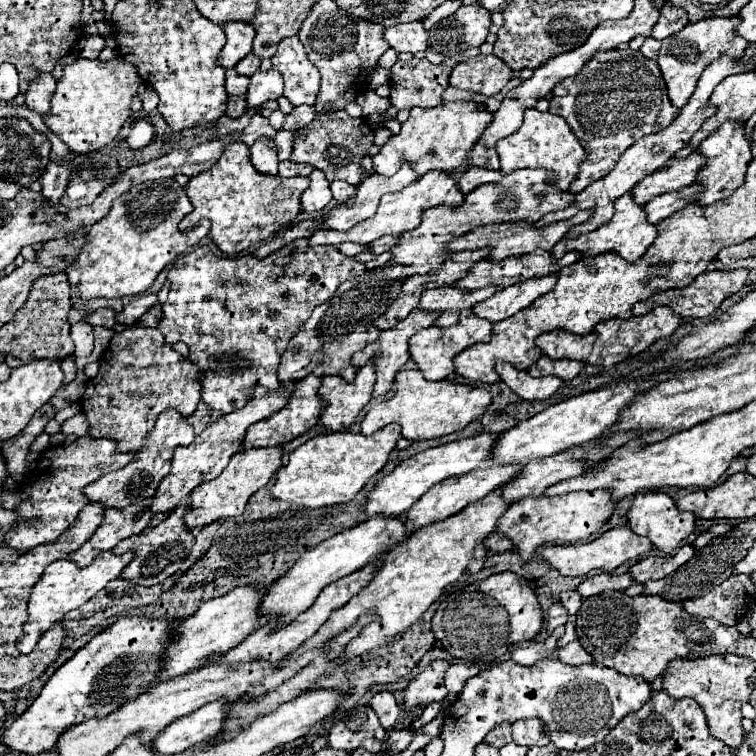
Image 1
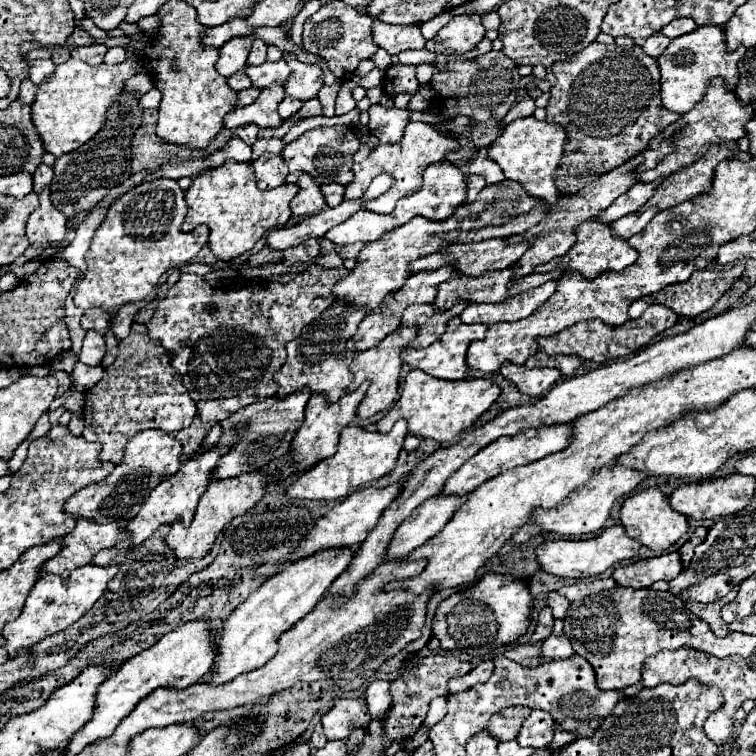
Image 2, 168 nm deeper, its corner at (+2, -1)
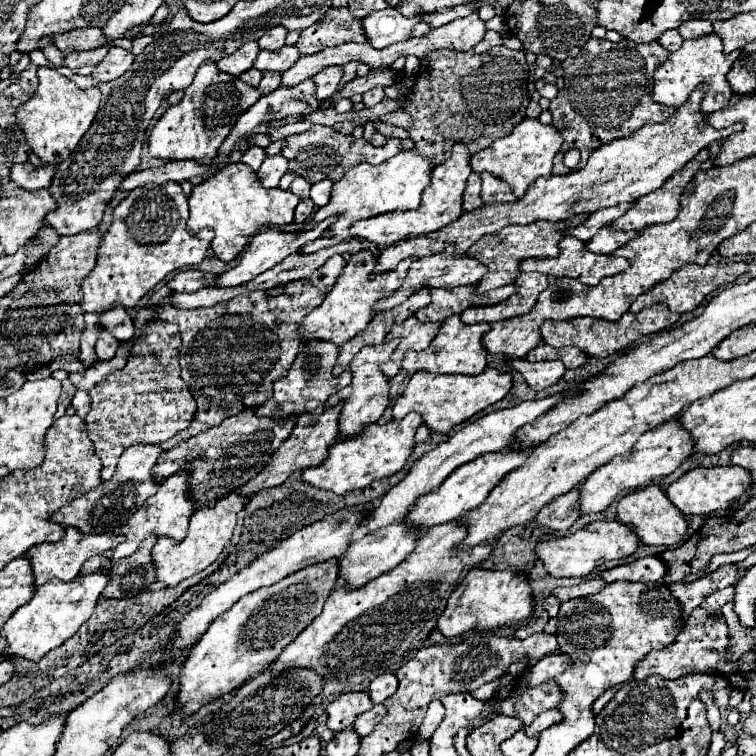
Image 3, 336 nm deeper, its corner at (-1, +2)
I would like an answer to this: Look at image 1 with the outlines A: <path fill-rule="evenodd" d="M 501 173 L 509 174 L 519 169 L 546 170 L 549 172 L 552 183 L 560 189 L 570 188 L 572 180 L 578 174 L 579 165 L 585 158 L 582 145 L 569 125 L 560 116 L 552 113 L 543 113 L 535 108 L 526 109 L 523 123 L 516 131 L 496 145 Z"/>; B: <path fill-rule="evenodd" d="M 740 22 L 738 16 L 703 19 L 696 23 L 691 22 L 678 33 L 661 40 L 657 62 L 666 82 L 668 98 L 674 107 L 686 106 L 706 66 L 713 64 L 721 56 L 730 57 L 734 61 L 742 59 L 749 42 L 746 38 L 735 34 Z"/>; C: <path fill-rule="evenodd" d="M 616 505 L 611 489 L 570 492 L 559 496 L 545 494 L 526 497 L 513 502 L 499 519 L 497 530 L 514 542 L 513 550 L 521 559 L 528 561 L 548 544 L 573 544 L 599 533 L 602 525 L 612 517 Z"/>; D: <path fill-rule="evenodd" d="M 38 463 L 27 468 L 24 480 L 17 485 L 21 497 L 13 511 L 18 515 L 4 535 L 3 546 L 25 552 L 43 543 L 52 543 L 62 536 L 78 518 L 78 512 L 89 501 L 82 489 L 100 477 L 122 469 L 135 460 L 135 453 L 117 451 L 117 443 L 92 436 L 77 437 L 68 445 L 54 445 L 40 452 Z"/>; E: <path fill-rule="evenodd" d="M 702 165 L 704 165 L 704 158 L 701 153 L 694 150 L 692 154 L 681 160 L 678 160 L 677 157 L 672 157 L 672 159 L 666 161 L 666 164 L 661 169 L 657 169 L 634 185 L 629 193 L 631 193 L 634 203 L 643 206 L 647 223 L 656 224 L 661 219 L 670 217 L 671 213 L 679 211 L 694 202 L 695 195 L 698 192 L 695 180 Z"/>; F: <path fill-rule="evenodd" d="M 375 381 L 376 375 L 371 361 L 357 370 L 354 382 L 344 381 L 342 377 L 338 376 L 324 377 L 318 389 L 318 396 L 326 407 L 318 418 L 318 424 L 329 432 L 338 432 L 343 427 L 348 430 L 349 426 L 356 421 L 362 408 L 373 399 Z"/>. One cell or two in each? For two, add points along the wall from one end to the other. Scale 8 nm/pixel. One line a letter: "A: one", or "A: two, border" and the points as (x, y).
A: one
B: one
C: one
D: one
E: two, border (694, 184), (692, 183), (678, 190), (663, 192), (653, 196), (644, 206)
F: one

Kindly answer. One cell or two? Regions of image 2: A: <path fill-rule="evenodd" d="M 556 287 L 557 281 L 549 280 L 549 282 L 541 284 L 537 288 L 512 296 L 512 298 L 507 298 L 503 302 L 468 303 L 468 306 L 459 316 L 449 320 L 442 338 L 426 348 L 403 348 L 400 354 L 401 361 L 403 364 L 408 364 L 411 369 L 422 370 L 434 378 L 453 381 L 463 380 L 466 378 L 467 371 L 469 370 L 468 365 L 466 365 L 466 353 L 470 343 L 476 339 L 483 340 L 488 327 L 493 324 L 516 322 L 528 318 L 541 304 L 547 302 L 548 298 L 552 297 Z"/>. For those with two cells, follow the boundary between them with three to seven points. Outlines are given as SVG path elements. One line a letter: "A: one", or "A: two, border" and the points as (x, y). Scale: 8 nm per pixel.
A: two, border (459, 316), (466, 323), (481, 322), (487, 327)

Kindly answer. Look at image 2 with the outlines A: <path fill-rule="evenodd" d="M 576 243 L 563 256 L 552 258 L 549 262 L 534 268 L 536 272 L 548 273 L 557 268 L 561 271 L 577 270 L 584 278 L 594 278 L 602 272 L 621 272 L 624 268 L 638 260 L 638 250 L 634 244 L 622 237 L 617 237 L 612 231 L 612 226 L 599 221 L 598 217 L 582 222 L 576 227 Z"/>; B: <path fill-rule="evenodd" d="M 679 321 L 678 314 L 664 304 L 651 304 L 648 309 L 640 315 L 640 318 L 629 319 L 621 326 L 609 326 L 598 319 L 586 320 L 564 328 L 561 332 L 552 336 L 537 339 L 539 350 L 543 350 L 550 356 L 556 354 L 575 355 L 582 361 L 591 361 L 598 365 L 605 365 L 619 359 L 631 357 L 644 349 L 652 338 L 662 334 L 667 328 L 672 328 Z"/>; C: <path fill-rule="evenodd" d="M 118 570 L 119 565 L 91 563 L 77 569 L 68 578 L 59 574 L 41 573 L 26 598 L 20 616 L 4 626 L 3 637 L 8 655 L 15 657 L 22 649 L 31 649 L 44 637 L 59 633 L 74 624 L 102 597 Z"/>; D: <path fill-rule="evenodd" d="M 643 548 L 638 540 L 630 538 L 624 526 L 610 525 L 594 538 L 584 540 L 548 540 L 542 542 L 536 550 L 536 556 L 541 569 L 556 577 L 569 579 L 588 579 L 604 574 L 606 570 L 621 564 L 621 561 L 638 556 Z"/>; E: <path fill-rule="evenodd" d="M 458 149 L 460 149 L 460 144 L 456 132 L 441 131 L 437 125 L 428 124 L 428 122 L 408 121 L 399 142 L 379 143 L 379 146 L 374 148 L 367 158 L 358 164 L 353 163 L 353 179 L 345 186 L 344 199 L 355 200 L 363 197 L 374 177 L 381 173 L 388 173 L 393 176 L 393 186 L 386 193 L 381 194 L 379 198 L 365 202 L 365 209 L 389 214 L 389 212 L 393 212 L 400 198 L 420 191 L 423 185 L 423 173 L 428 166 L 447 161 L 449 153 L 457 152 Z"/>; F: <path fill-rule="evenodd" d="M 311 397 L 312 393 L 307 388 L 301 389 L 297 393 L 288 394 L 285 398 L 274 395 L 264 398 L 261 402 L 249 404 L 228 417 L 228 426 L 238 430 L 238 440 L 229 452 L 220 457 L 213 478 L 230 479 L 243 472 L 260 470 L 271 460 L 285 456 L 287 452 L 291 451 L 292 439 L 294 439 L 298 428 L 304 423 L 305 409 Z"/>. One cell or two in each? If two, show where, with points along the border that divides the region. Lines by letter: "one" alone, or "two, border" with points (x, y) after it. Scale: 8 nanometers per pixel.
A: one
B: one
C: one
D: one
E: one
F: one

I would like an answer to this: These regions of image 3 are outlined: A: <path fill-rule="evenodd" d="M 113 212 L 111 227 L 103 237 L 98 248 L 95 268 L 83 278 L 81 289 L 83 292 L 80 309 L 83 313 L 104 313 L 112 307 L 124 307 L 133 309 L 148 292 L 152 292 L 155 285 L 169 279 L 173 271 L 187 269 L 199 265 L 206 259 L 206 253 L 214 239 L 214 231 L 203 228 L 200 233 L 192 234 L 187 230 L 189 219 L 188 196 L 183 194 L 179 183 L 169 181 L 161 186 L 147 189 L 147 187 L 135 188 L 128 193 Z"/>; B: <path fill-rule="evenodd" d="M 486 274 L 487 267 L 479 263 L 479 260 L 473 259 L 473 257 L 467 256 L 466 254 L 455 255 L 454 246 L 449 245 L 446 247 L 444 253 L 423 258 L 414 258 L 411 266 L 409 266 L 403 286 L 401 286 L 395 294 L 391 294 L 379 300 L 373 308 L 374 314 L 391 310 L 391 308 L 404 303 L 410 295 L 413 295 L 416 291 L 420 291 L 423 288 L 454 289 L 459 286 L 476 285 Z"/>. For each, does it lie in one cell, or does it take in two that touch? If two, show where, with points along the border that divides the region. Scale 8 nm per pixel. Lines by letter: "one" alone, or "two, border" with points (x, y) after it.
A: one
B: one

